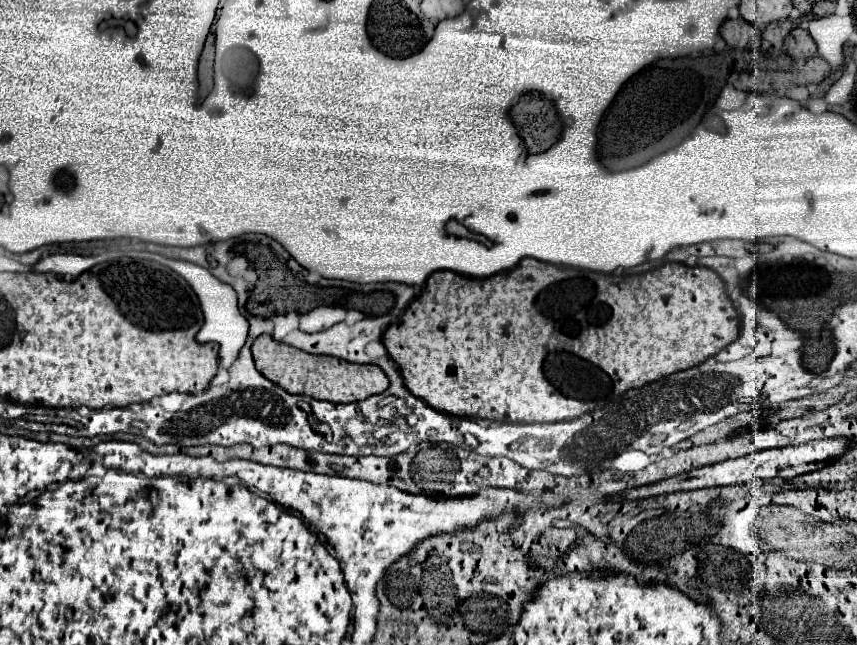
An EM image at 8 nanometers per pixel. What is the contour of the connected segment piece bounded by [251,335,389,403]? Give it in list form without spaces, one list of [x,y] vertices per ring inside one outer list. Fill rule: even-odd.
[[[259,335],[251,345],[251,351],[257,371],[291,395],[309,395],[331,403],[351,403],[379,395],[389,387],[387,375],[377,365],[355,365],[331,355],[311,355],[279,343],[271,335]]]

